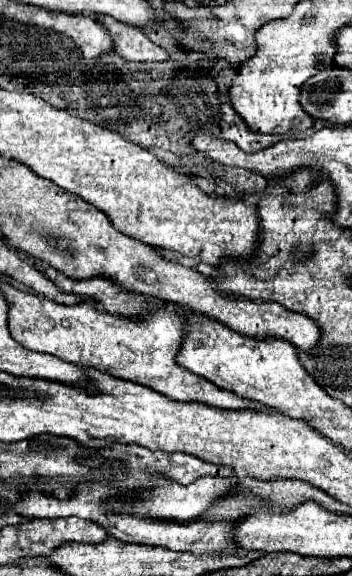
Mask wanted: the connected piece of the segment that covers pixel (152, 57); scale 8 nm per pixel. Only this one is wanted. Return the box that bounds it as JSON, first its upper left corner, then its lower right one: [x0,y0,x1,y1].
[99,19,169,61]

